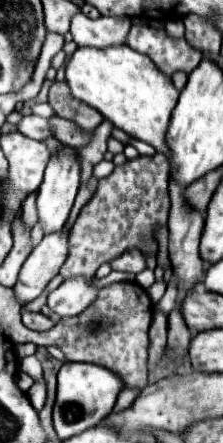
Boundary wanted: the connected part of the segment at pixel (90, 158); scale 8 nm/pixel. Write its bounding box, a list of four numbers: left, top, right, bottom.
[80,119,114,183]

